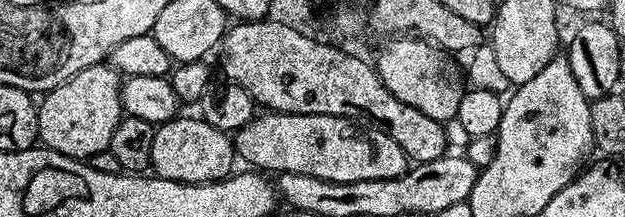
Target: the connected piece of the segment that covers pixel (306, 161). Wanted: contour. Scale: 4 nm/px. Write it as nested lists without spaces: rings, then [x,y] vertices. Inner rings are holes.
[[[266,111],[254,115],[247,126],[243,126],[233,136],[236,155],[246,160],[246,165],[262,173],[311,174],[311,178],[323,178],[327,182],[367,182],[371,178],[399,178],[410,167],[408,156],[399,150],[398,144],[382,132],[362,131],[347,118],[327,114],[291,114],[290,112]]]

